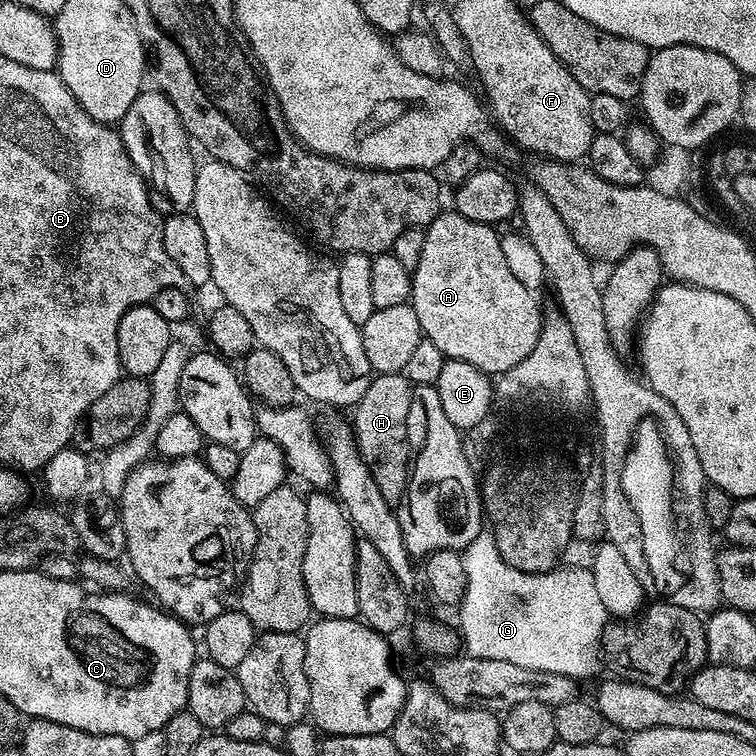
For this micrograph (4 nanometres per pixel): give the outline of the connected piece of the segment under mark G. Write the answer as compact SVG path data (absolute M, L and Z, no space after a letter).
M482 528L461 556L466 569L466 590L458 611L460 636L463 645L466 644L467 655L508 661L530 670L566 674L575 680L595 674L602 660L601 636L610 617L594 587L591 569L560 566L548 572L520 571L502 559L496 536L490 528Z

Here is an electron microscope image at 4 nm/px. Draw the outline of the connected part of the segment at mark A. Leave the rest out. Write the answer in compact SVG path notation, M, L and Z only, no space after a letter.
M441 211L440 215L434 217L424 228L422 258L418 258L418 266L412 272L412 299L410 301L414 312L418 316L418 322L421 323L423 339L434 342L434 346L438 346L438 350L442 350L442 354L447 359L470 362L470 366L489 374L503 374L510 371L514 366L518 366L518 362L522 362L522 358L526 358L530 354L530 350L534 350L534 346L540 337L540 326L542 323L542 308L540 312L539 302L532 297L531 290L516 277L515 270L508 265L508 260L504 257L504 248L500 245L496 232L497 229L493 225L479 224L470 218L466 218L458 211Z

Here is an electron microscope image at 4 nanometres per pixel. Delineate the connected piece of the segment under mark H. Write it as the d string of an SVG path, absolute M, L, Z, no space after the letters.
M400 372L373 375L372 381L366 386L366 394L362 394L362 398L354 406L353 412L356 413L350 416L350 423L360 456L366 462L374 482L378 482L378 490L382 490L382 498L386 498L386 502L393 506L399 505L405 499L408 491L410 437L406 430L406 418L410 414L413 387L413 384L408 381L407 376Z

